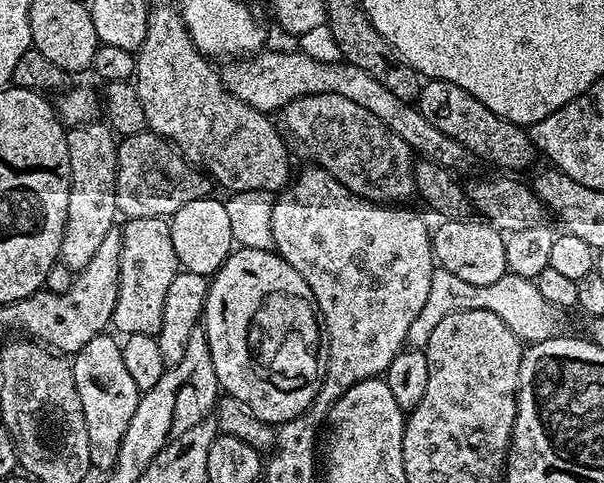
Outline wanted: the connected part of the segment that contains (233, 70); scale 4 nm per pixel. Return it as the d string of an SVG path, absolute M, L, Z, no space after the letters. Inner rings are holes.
M270 49L245 56L243 59L229 60L225 64L228 66L222 69L225 89L229 89L235 97L242 99L242 103L272 115L299 97L315 93L342 95L346 99L354 99L354 103L378 115L378 119L382 119L388 132L398 135L398 139L405 141L415 154L443 165L445 169L460 171L463 167L464 157L466 158L465 149L454 143L450 135L442 135L442 131L438 131L438 127L434 127L434 123L430 123L430 119L422 115L413 102L412 105L408 102L411 100L390 91L390 87L383 85L373 70L356 67L346 60L318 62L301 51L279 53L276 49Z

